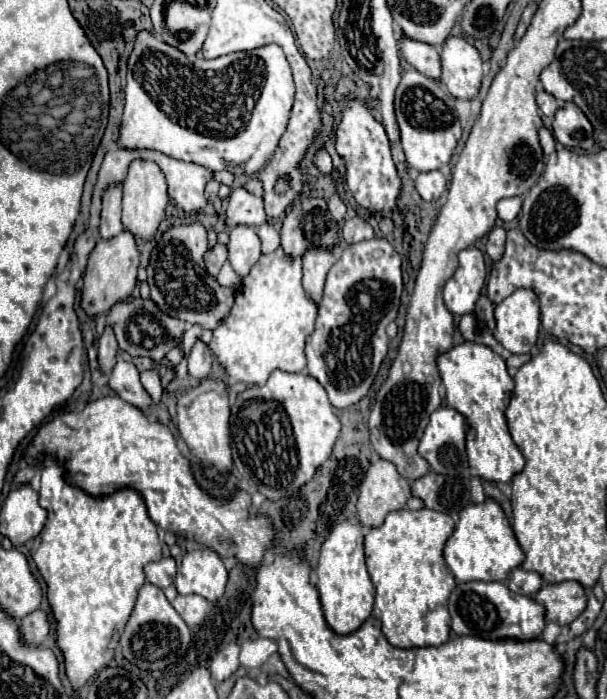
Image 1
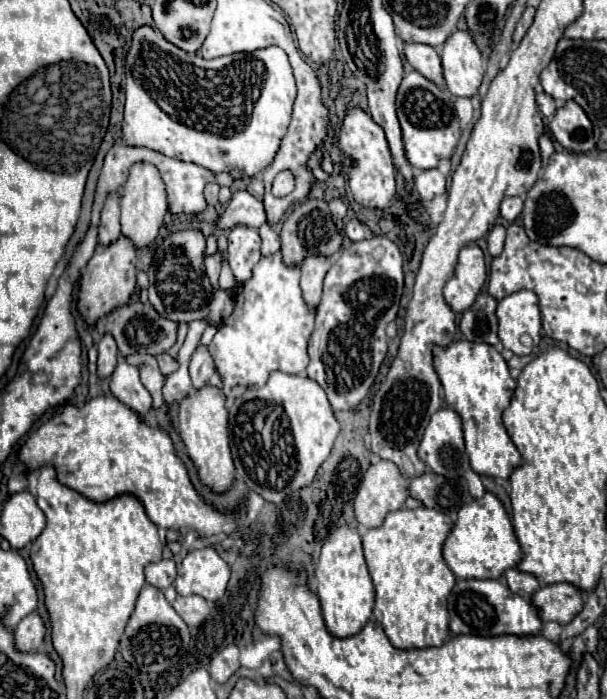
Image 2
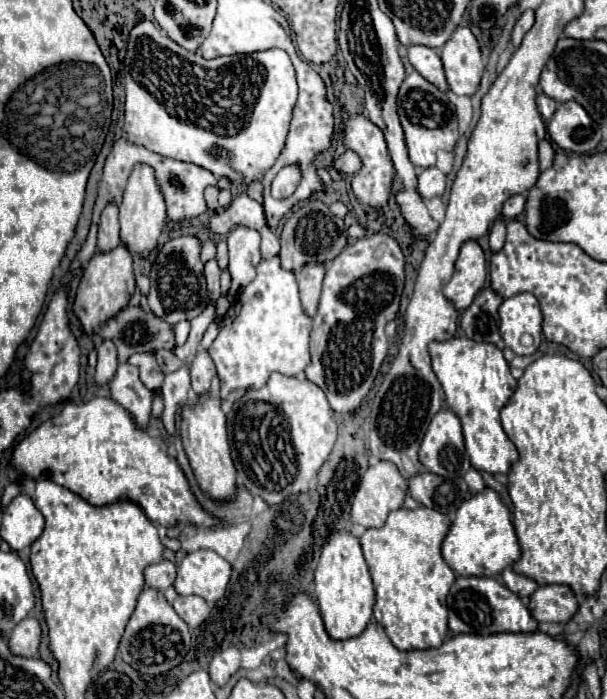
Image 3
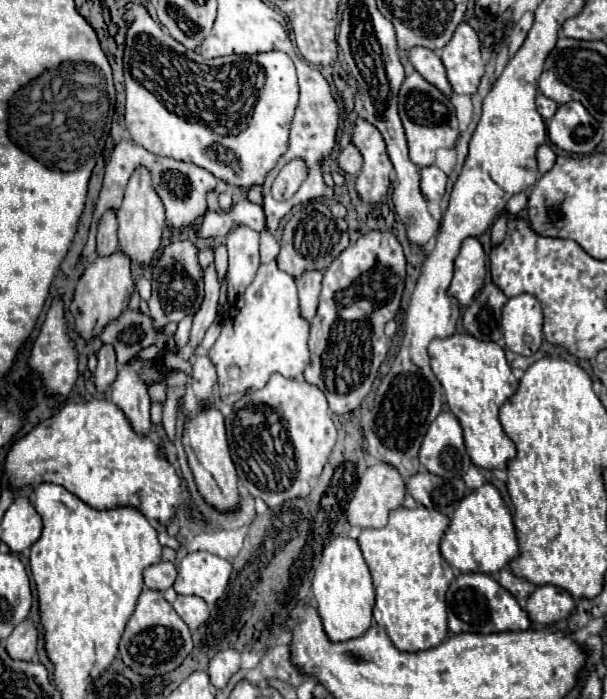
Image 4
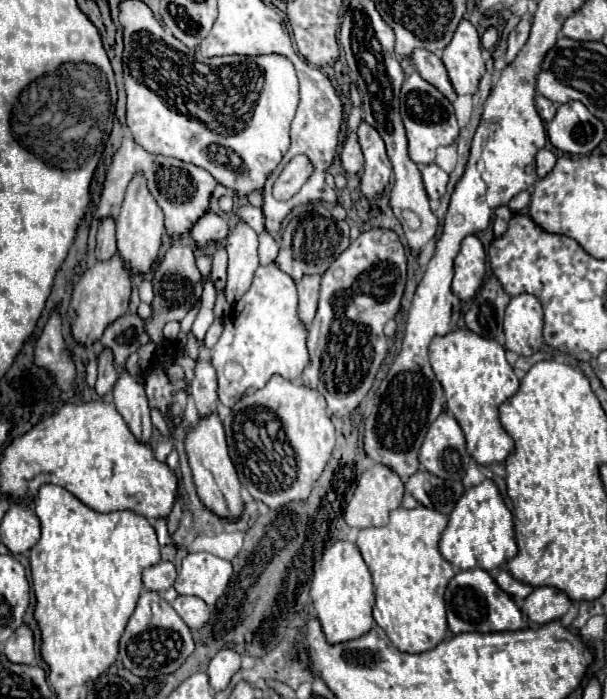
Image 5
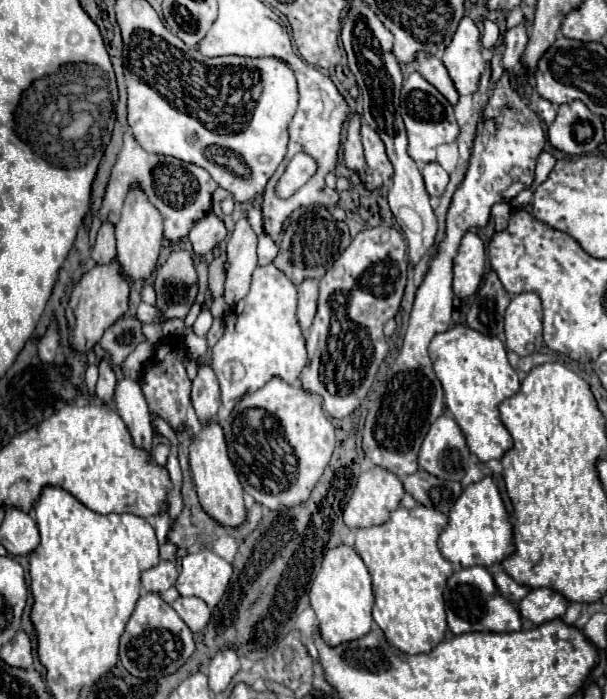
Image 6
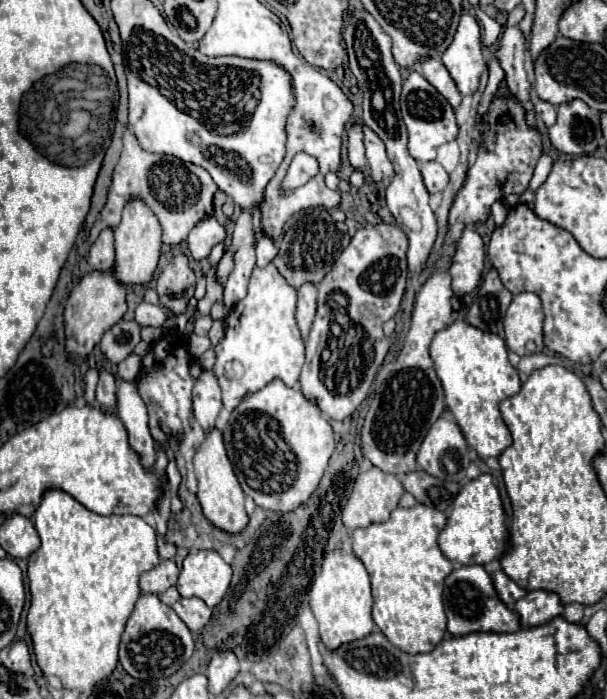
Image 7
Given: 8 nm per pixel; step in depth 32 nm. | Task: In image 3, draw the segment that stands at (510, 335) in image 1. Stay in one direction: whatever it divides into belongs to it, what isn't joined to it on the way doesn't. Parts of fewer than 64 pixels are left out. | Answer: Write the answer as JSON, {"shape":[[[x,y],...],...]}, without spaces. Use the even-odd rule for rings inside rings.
{"shape":[[[522,292],[504,298],[502,306],[498,308],[498,314],[500,314],[500,336],[506,348],[510,348],[518,356],[534,354],[542,340],[542,312],[536,296],[530,292]],[[522,334],[530,334],[534,344],[522,346],[520,342]]]}

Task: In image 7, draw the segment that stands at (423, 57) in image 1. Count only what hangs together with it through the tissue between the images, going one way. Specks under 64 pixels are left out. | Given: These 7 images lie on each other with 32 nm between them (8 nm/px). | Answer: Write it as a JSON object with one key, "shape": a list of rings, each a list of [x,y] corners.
{"shape":[[[424,58],[420,66],[422,66],[422,76],[452,104],[452,108],[458,108],[462,96],[458,94],[458,88],[454,86],[454,80],[450,78],[446,66],[438,58]]]}

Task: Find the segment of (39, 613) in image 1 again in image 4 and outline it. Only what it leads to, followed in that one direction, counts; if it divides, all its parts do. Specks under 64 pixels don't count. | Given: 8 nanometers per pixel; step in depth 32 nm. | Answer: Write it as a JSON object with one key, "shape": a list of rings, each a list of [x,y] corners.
{"shape":[[[30,618],[18,624],[4,642],[8,654],[16,660],[36,660],[36,644],[38,644],[38,628]]]}

